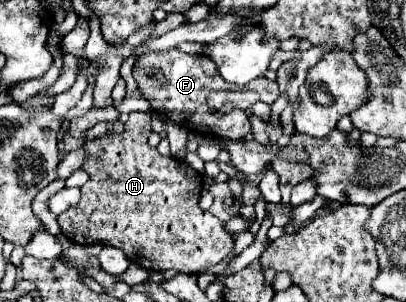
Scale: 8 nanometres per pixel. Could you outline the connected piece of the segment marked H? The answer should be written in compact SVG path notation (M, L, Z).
M133 111L129 113L129 119L125 123L125 129L123 133L109 133L105 137L99 137L99 139L91 139L85 143L85 163L83 163L83 171L89 175L89 181L81 187L81 201L67 209L65 213L59 215L59 225L61 225L61 231L65 237L69 237L73 243L77 245L93 245L93 243L105 243L105 245L113 245L117 249L121 249L131 263L147 269L147 271L167 271L167 269L175 269L175 271L183 271L183 273L199 273L199 271L207 271L211 267L215 267L223 257L227 257L227 253L233 249L233 239L227 235L227 231L223 229L221 221L211 215L209 211L201 211L197 201L199 201L199 195L201 195L201 189L203 189L203 175L197 173L195 169L191 169L185 161L179 161L175 157L165 157L161 155L157 149L149 147L147 143L147 137L149 137L149 131L151 131L151 115L149 113L139 113L139 111Z

